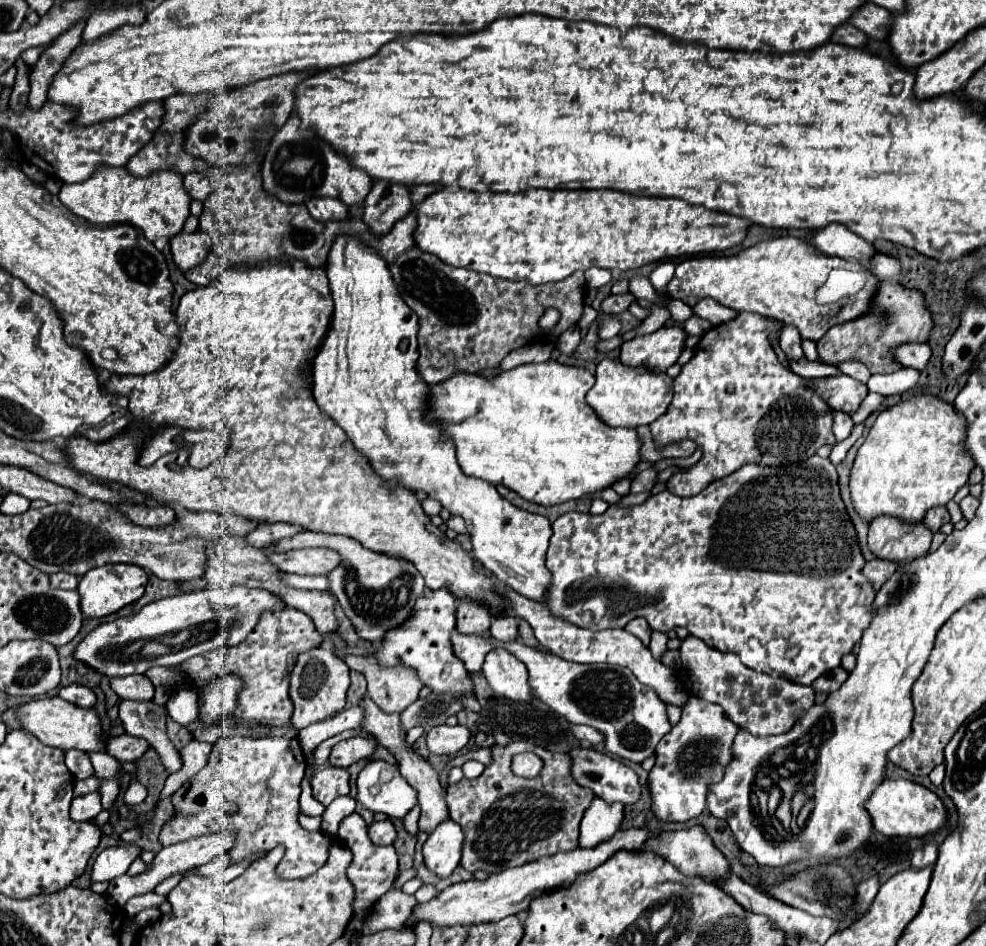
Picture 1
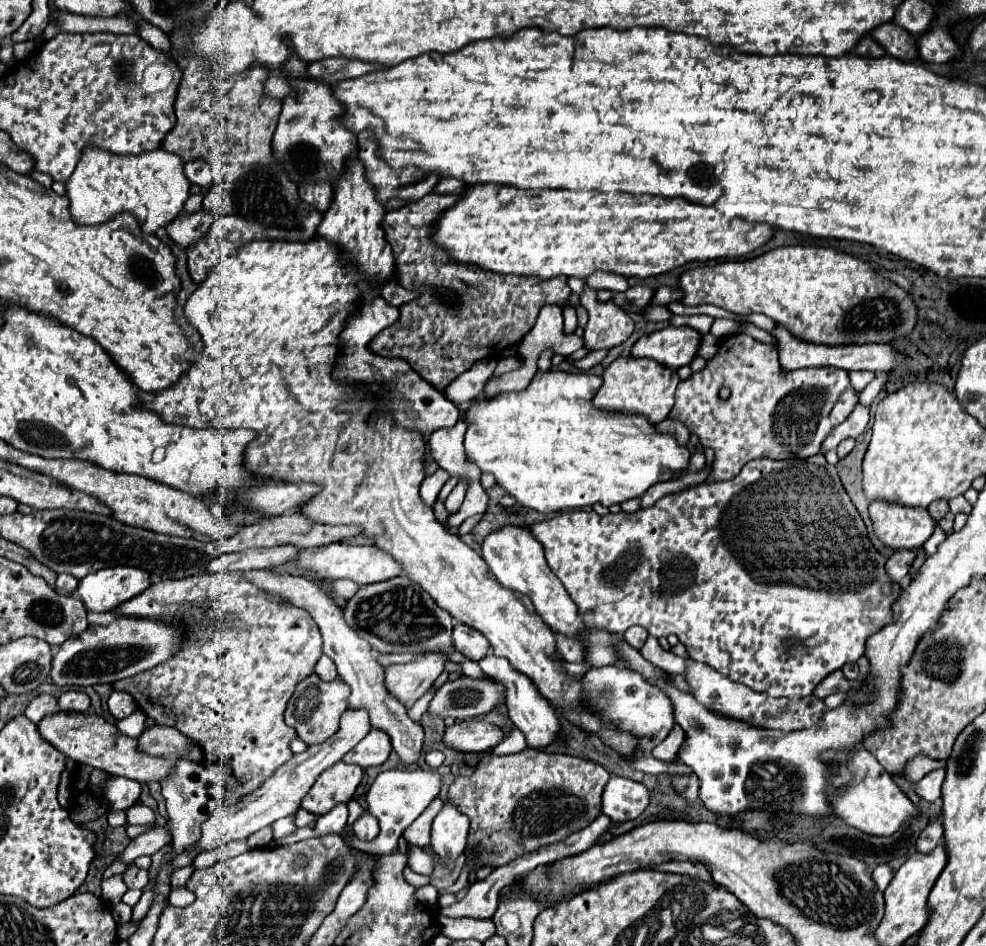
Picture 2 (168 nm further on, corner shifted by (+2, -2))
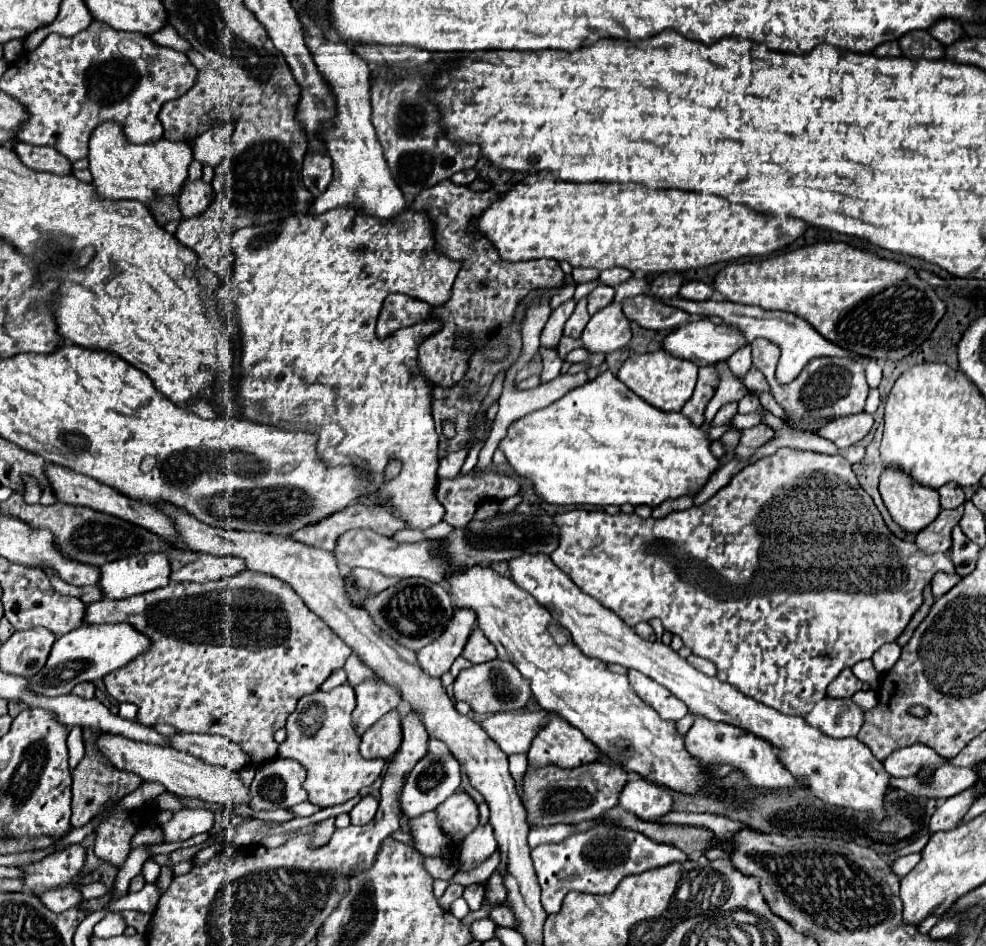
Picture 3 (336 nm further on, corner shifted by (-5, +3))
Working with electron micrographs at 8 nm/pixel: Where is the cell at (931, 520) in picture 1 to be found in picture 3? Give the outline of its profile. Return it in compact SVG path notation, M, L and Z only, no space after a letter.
M950 482L950 484L944 484L942 488L938 488L940 492L940 502L942 502L942 508L958 508L960 504L964 504L964 492L962 488L956 484L956 482Z

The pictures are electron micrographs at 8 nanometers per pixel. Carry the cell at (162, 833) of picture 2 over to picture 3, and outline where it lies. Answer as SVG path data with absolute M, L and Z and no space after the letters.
M180 810L174 814L174 818L162 826L164 840L166 842L182 842L188 840L194 834L210 832L214 826L214 814L210 810Z

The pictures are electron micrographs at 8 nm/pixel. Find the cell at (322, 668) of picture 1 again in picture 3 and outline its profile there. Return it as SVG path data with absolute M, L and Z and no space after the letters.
M342 684L330 692L314 692L310 696L304 696L298 700L296 712L286 722L286 740L278 746L278 756L280 758L292 758L302 764L306 770L306 780L304 780L304 790L308 792L308 800L312 804L318 804L322 808L326 806L336 806L344 804L346 800L354 798L362 788L370 786L384 770L384 760L366 760L360 756L358 746L360 746L360 736L356 734L356 724L352 720L352 710L356 708L354 700L354 688L350 684Z

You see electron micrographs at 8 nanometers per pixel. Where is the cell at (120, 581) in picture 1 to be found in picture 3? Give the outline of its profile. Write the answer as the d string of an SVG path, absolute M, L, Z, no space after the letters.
M166 552L132 554L104 564L100 588L108 598L128 598L156 588L164 588L170 576L170 560Z

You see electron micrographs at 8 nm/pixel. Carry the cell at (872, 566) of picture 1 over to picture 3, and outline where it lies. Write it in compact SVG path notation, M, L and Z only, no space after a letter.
M964 506L954 508L954 510L942 510L930 526L926 526L924 530L918 532L918 536L916 536L918 548L922 548L928 554L946 552L952 546L950 532L960 522L962 514L964 514Z

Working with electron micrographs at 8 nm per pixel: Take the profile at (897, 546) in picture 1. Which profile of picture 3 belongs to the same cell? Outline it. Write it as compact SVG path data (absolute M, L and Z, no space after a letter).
M894 466L884 468L884 472L880 476L880 494L882 494L882 500L888 508L888 512L894 518L894 522L900 524L904 530L910 530L910 532L920 532L928 524L932 524L936 520L936 516L940 514L940 510L942 510L938 490L922 486L912 476L902 472L898 466L896 468Z

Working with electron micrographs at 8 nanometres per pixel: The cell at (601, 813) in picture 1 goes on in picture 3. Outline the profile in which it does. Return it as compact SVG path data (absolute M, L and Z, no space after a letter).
M496 906L496 908L492 908L490 918L498 926L502 926L502 928L518 928L518 922L516 922L516 918L514 918L514 914L512 914L512 910L508 906Z

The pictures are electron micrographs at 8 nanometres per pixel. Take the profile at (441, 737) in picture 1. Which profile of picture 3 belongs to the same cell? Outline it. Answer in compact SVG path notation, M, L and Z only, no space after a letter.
M510 712L492 714L482 722L486 734L506 754L528 754L534 736L550 722L550 714L540 712Z

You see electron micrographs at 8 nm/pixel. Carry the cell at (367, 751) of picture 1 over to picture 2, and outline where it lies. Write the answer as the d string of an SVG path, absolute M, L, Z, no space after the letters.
M371 729L345 757L345 763L355 763L363 769L371 767L371 765L381 765L391 753L391 741L387 737L387 733L383 733L381 729Z

